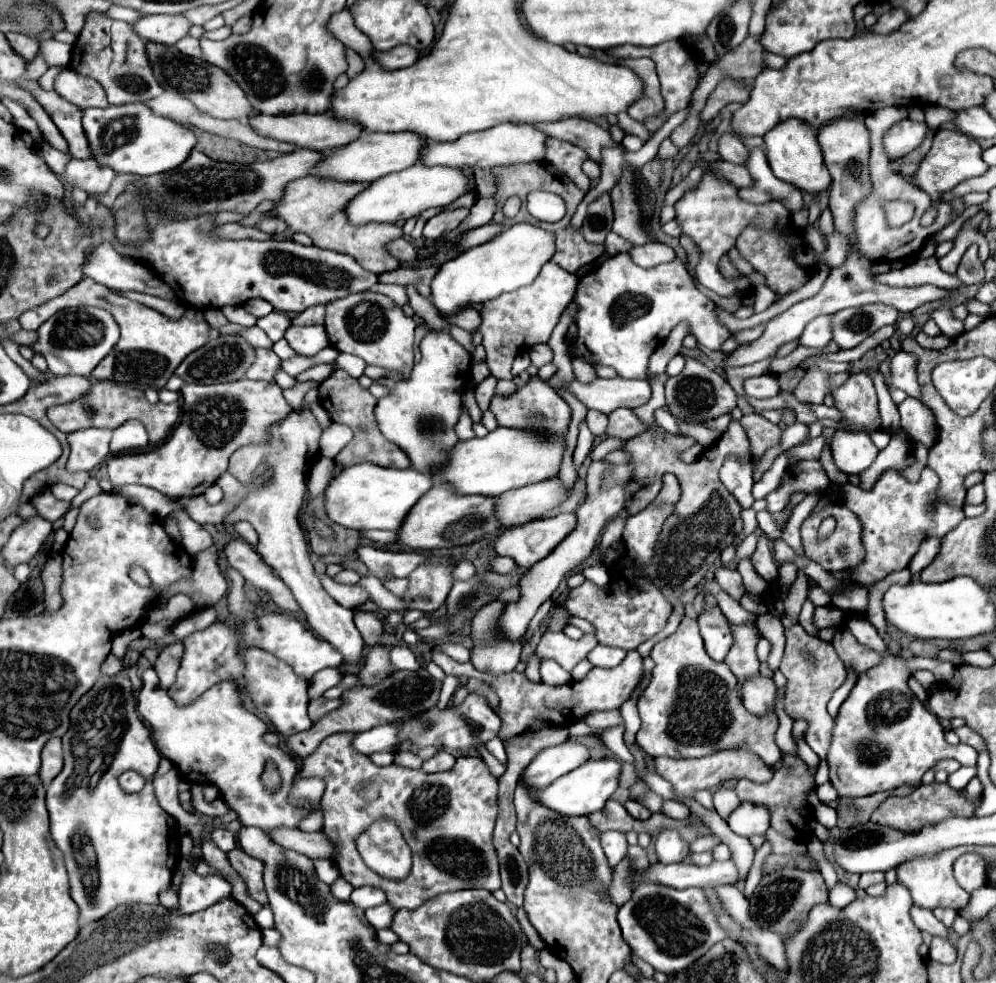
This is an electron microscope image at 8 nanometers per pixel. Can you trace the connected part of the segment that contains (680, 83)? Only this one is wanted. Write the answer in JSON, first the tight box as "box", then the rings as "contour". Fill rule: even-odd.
{"box":[605,40,699,134],"contour":[[[669,40],[669,42],[663,42],[663,44],[657,44],[657,46],[651,46],[651,48],[637,48],[635,46],[615,46],[615,48],[609,48],[605,50],[609,56],[613,56],[615,60],[621,60],[621,58],[651,58],[657,66],[657,76],[659,76],[659,82],[661,82],[661,96],[665,100],[665,112],[661,112],[661,116],[651,116],[649,120],[645,120],[645,128],[649,134],[655,134],[669,118],[671,114],[687,108],[689,104],[689,96],[693,92],[693,88],[697,86],[699,82],[699,70],[697,70],[697,64],[699,64],[699,58],[697,58],[697,52],[683,44],[681,40]]]}

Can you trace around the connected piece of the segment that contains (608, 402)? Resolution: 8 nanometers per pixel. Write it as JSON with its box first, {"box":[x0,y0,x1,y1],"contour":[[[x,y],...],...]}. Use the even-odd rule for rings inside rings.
{"box":[563,378,651,414],"contour":[[[573,378],[563,388],[571,392],[585,408],[611,414],[617,408],[637,408],[651,396],[647,380],[625,380],[617,378],[595,378],[593,382],[579,382]]]}

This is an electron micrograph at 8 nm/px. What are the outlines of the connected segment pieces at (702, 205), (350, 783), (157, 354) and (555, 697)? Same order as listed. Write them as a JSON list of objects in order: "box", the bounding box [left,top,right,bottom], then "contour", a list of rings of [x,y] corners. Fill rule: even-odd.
[{"box":[675,166,817,296],"contour":[[[709,166],[703,172],[701,182],[697,184],[697,188],[687,190],[681,200],[675,204],[675,212],[677,212],[677,222],[681,224],[681,232],[685,236],[689,236],[693,240],[693,244],[699,248],[699,262],[695,266],[695,274],[697,280],[713,290],[719,296],[743,296],[749,294],[749,284],[751,288],[757,288],[759,284],[765,284],[765,276],[761,276],[759,272],[753,272],[749,276],[737,276],[737,278],[725,278],[721,276],[717,264],[721,260],[721,256],[725,256],[737,242],[737,236],[747,228],[753,226],[757,230],[765,230],[765,232],[779,232],[785,236],[785,242],[789,244],[789,250],[795,258],[795,262],[799,266],[803,266],[805,270],[813,272],[815,266],[815,256],[817,252],[813,250],[813,246],[809,244],[809,240],[805,238],[805,234],[799,234],[799,230],[793,230],[793,222],[791,222],[791,214],[785,212],[785,208],[781,208],[781,204],[777,204],[775,200],[771,200],[769,204],[749,204],[745,200],[741,200],[741,196],[737,196],[737,186],[727,182],[717,168]]]},{"box":[301,734,501,910],"contour":[[[333,734],[325,738],[313,754],[303,760],[301,776],[321,776],[327,784],[321,798],[325,818],[323,832],[337,846],[335,864],[341,876],[353,886],[375,886],[387,894],[387,902],[395,908],[415,910],[429,898],[443,892],[465,888],[485,888],[495,892],[501,888],[499,860],[491,836],[497,818],[497,778],[489,772],[479,756],[461,756],[447,772],[427,774],[421,768],[375,766],[367,756],[351,748],[353,734]],[[375,820],[393,820],[399,824],[405,842],[413,852],[413,868],[405,882],[411,886],[407,894],[395,894],[395,880],[377,876],[361,860],[355,840]]]},{"box":[19,278,211,388],"contour":[[[83,278],[79,284],[75,284],[71,290],[67,290],[63,296],[57,296],[29,312],[25,312],[19,322],[25,330],[37,330],[45,320],[49,320],[57,310],[67,306],[97,306],[105,308],[113,314],[117,324],[121,326],[121,342],[115,344],[115,348],[103,358],[97,368],[93,370],[93,380],[113,380],[113,382],[127,382],[139,388],[163,388],[167,378],[175,372],[175,368],[181,364],[181,360],[195,352],[197,348],[205,346],[209,340],[211,326],[205,322],[203,312],[197,308],[187,308],[187,312],[179,320],[171,320],[163,316],[161,312],[147,308],[143,304],[137,304],[117,292],[111,292],[103,284],[97,284],[91,278]]]},{"box":[433,650,643,738],"contour":[[[629,650],[625,660],[611,668],[611,670],[603,670],[603,668],[593,668],[581,682],[571,682],[565,686],[547,686],[547,684],[533,684],[525,678],[525,674],[519,672],[509,672],[503,676],[489,676],[483,672],[477,672],[473,668],[471,662],[459,664],[455,660],[451,660],[445,654],[433,652],[433,662],[447,674],[447,676],[465,676],[465,678],[479,678],[485,680],[499,696],[499,712],[501,712],[501,720],[503,726],[499,730],[499,738],[511,738],[511,736],[519,736],[523,734],[529,724],[535,718],[553,722],[557,726],[567,726],[573,724],[577,720],[581,720],[585,714],[593,712],[593,710],[613,710],[619,708],[629,694],[633,692],[633,688],[639,684],[639,678],[643,674],[643,658],[637,650]]]}]

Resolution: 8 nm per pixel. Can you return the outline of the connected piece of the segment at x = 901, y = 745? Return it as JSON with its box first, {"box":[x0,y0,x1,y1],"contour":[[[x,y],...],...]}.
{"box":[827,618,977,798],"contour":[[[851,618],[847,622],[851,634],[857,638],[859,644],[865,644],[867,648],[873,648],[875,652],[881,652],[881,664],[869,668],[867,672],[857,676],[857,682],[851,690],[851,694],[847,696],[847,700],[841,704],[839,714],[835,718],[835,728],[833,728],[833,740],[831,740],[831,748],[827,752],[827,764],[831,770],[831,784],[835,786],[835,790],[839,792],[839,796],[847,796],[847,798],[857,798],[857,796],[869,796],[881,790],[891,790],[897,788],[901,784],[921,784],[921,776],[937,762],[943,758],[953,758],[957,760],[961,766],[975,766],[977,764],[977,752],[971,746],[965,744],[957,744],[951,746],[945,742],[945,732],[937,720],[937,716],[933,716],[919,700],[917,696],[913,696],[913,692],[909,690],[909,676],[917,670],[929,670],[938,683],[947,682],[953,676],[955,666],[951,662],[941,661],[937,658],[897,658],[891,656],[883,644],[883,640],[879,638],[877,630],[863,618]]]}

